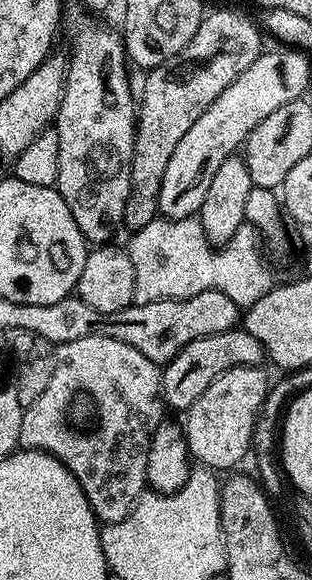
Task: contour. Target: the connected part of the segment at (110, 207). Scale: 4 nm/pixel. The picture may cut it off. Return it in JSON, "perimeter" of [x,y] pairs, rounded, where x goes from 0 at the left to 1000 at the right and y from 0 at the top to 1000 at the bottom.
{"perimeter":[[[240,28],[228,34],[228,105],[208,110],[202,164],[189,169],[189,191],[170,202],[170,226],[189,240],[183,279],[189,309],[183,322],[196,341],[234,369],[234,383],[260,403],[292,417],[343,417],[356,386],[378,388],[394,372],[401,348],[420,319],[420,274],[433,250],[439,172],[420,166],[420,138],[407,133],[413,105],[378,53],[314,41],[292,28]]]}

